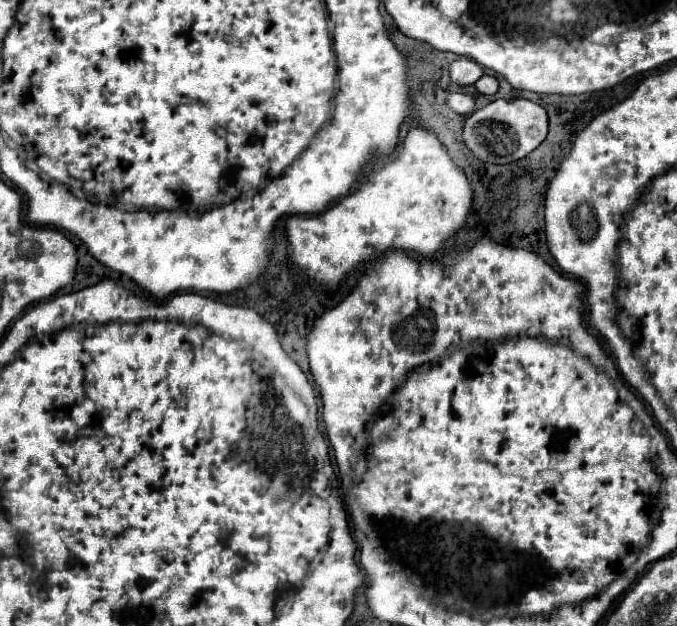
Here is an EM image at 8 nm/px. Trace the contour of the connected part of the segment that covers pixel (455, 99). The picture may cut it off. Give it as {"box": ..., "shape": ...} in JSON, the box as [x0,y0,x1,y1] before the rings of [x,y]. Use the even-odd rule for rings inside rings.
{"box":[446,93,474,113],"shape":[[[450,93],[446,97],[446,105],[454,109],[456,113],[472,113],[474,111],[474,99],[464,93]]]}

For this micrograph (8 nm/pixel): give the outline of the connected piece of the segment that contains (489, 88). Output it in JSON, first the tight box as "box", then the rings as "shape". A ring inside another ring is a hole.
{"box":[474,75,498,95],"shape":[[[482,75],[482,77],[474,83],[474,87],[476,87],[482,95],[494,95],[494,93],[498,91],[498,79],[492,77],[492,75]]]}

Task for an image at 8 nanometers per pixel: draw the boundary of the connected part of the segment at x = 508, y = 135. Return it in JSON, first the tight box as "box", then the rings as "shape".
{"box":[462,99,548,165],"shape":[[[496,99],[482,109],[476,109],[464,123],[462,139],[466,147],[484,163],[506,165],[534,151],[548,133],[548,115],[544,107],[528,99]]]}

